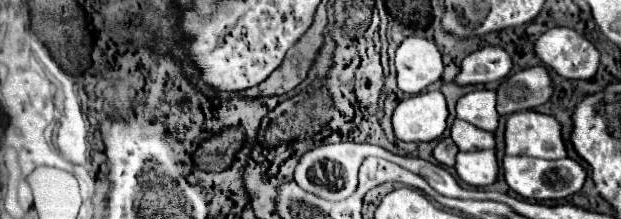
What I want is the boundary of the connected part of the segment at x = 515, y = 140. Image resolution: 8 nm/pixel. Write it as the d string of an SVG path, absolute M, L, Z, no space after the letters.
M517 112L505 122L505 154L543 160L565 158L561 126L553 116L539 112Z

